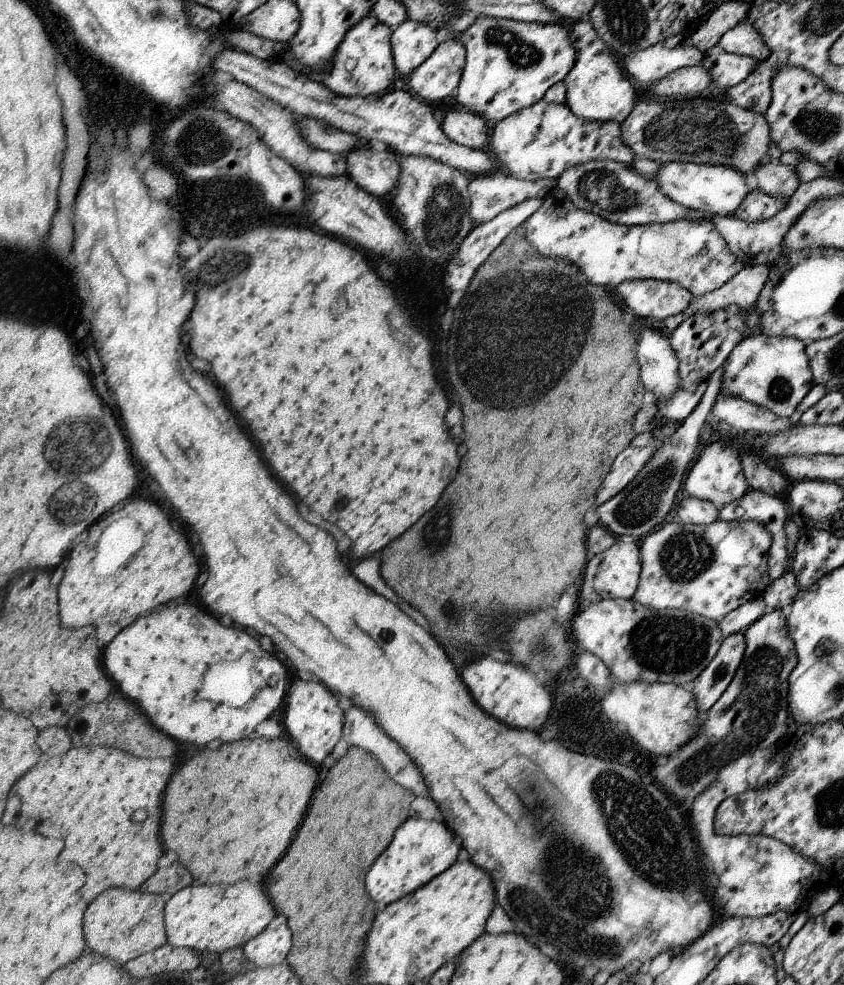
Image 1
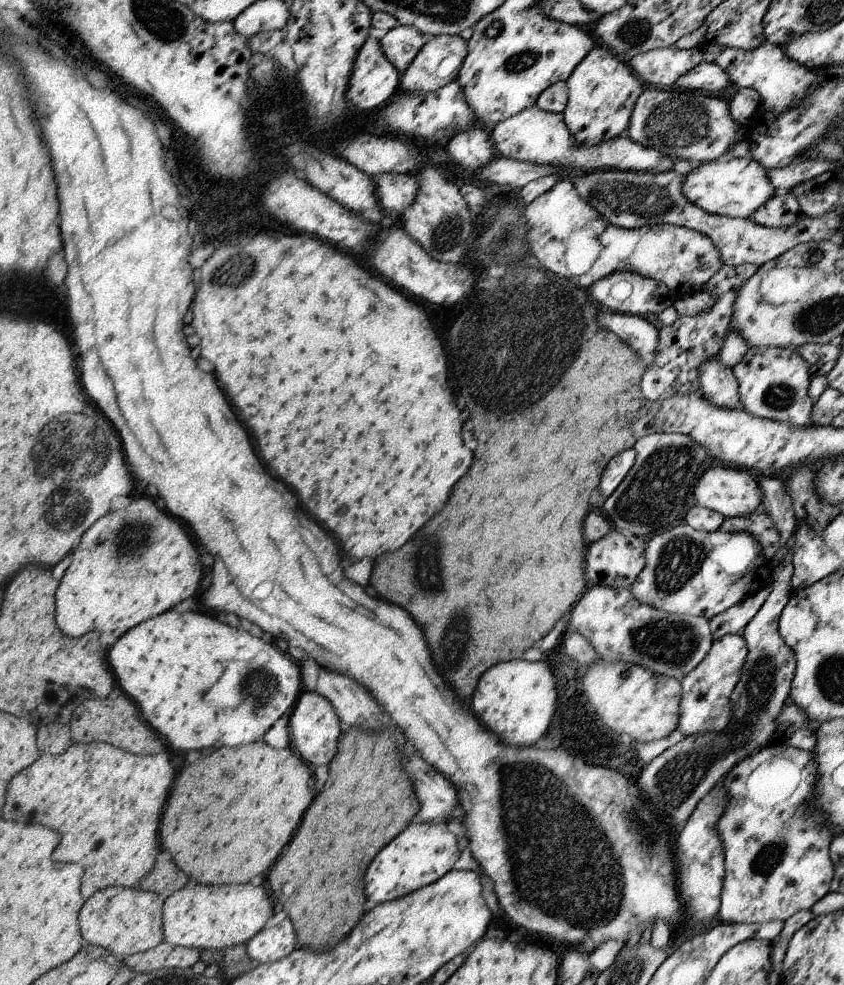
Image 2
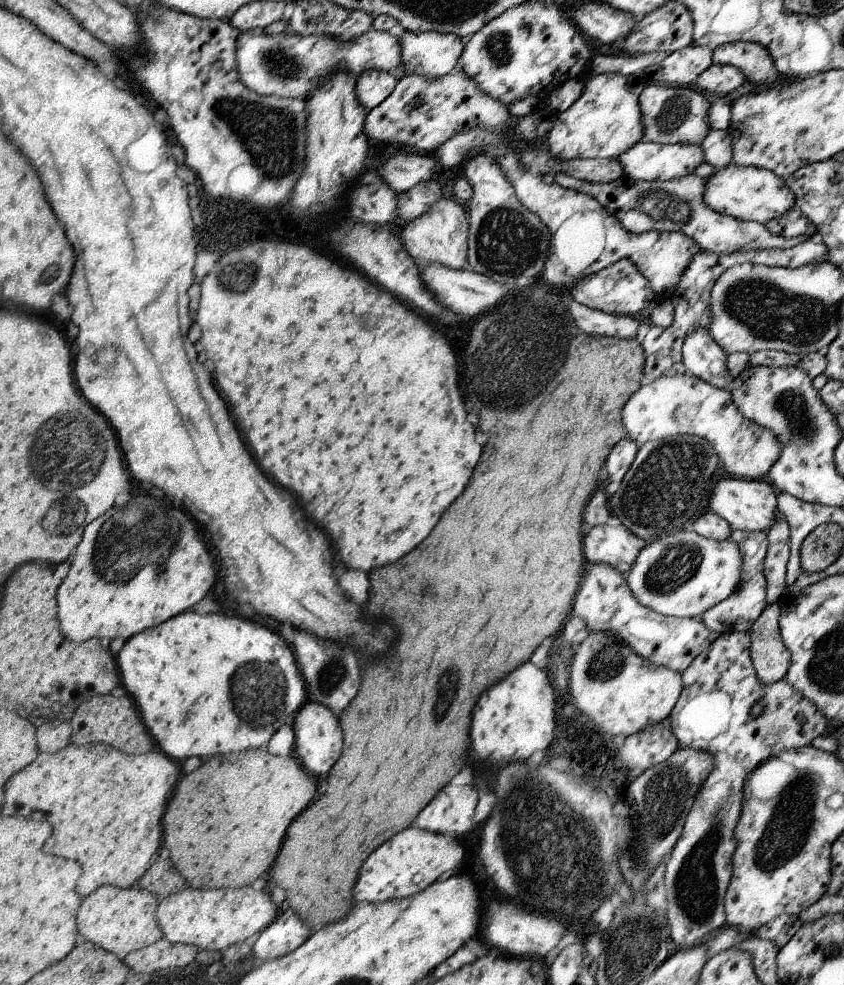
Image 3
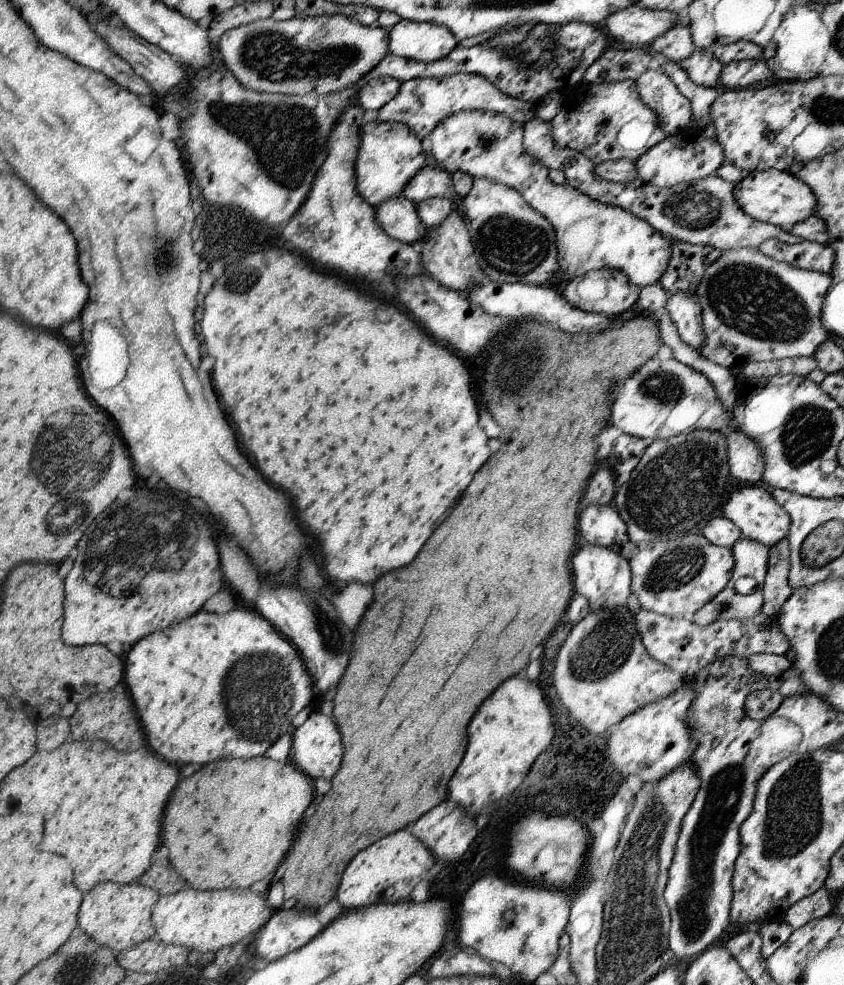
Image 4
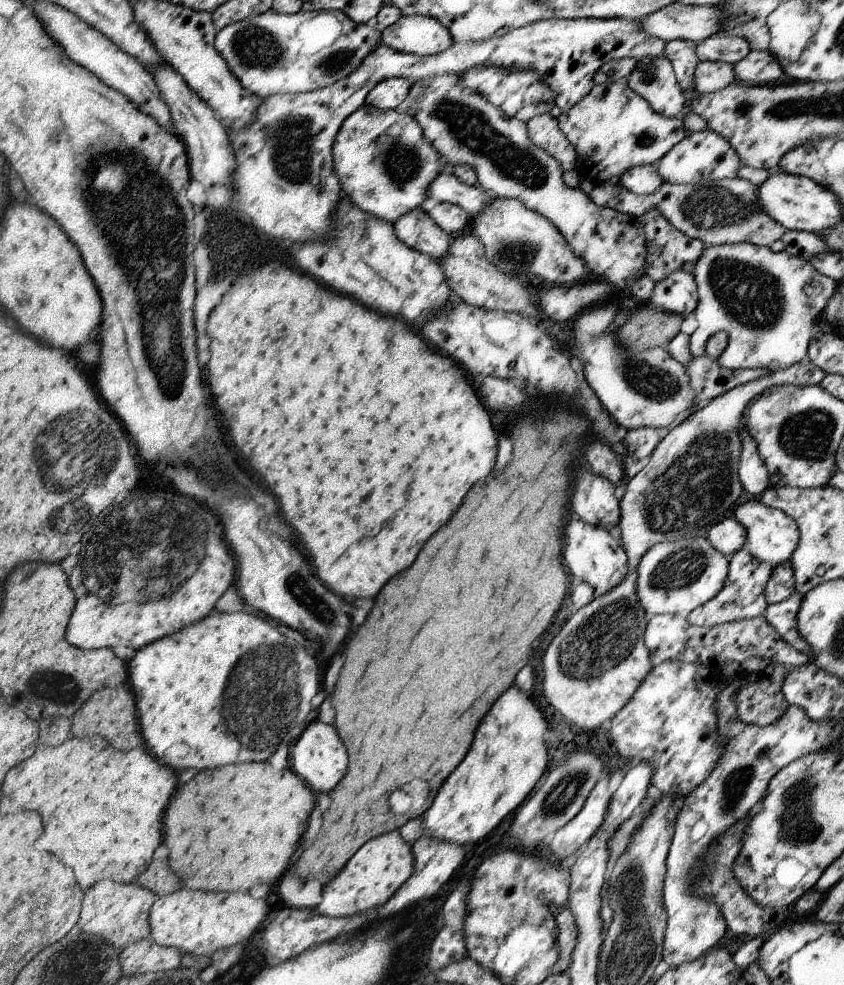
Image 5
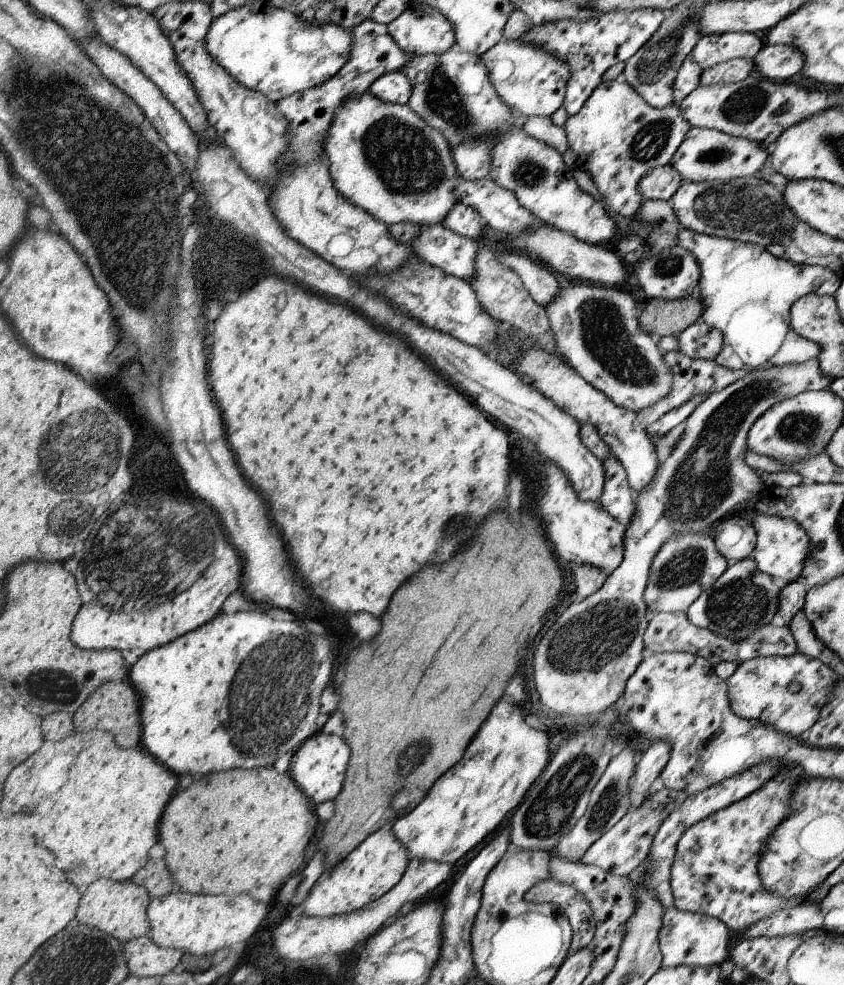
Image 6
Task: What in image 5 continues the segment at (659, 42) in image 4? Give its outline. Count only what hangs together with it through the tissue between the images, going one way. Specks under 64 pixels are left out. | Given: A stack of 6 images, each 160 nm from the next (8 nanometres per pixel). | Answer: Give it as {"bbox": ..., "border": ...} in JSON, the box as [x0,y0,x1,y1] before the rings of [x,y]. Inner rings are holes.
{"bbox":[665,39,699,91],"border":[[[674,39],[665,43],[665,57],[673,63],[677,81],[684,91],[693,87],[694,69],[699,63],[696,47],[696,42],[684,39]]]}

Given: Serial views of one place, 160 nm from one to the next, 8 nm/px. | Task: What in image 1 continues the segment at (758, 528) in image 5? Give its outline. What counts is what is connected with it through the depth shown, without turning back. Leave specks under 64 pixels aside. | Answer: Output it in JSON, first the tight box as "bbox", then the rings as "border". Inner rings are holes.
{"bbox":[683,439,750,509],"border":[[[712,439],[710,444],[702,449],[698,455],[698,460],[692,464],[689,476],[686,477],[683,486],[684,496],[713,502],[718,509],[744,497],[750,490],[750,486],[746,482],[740,456],[741,451],[733,441]]]}

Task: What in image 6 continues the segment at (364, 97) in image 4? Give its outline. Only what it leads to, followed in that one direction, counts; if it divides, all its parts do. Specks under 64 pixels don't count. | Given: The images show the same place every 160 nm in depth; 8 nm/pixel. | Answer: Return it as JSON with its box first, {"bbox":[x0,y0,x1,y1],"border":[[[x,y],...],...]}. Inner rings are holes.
{"bbox":[368,71,412,105],"border":[[[402,71],[382,76],[368,90],[371,95],[387,103],[406,105],[412,88],[409,77]]]}

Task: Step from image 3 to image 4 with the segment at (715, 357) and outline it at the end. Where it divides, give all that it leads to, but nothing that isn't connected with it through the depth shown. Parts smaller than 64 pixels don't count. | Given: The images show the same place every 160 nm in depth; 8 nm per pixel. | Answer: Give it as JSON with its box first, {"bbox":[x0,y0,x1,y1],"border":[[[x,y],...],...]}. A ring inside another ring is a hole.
{"bbox":[665,293,705,354],"border":[[[676,293],[669,296],[665,308],[670,320],[677,326],[681,341],[700,354],[705,343],[705,334],[701,306],[695,297],[685,293]]]}

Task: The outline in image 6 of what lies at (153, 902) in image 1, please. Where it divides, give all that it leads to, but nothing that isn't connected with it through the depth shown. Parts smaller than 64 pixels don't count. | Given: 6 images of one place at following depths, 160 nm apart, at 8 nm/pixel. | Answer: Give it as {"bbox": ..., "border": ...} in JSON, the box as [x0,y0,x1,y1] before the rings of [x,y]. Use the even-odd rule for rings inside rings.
{"bbox":[78,877,151,944],"border":[[[102,877],[94,881],[82,899],[78,919],[125,944],[146,935],[150,936],[151,924],[147,917],[149,904],[148,889],[135,883],[132,878],[118,882]]]}

